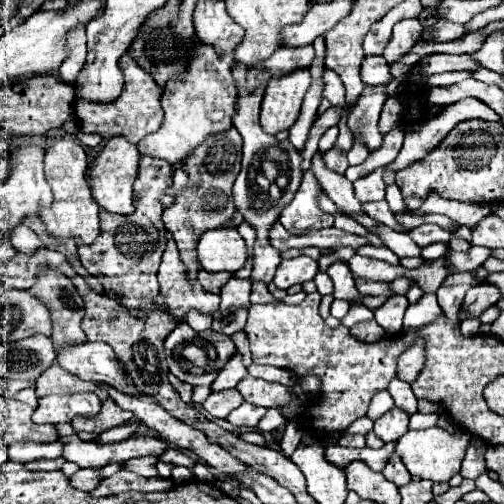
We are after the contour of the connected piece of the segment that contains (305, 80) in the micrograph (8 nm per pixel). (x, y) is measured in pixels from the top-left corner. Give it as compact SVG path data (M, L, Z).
M307 68L269 82L261 102L261 126L265 132L277 134L295 124L309 82L311 76Z

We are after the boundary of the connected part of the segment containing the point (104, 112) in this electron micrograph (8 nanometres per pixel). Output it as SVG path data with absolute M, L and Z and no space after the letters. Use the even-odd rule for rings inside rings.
M127 54L119 60L119 68L125 76L125 84L123 84L123 92L117 100L91 102L85 98L77 98L73 104L73 112L79 120L81 132L99 134L101 138L113 138L117 134L125 134L125 138L129 138L133 144L137 144L143 136L159 130L159 126L163 122L163 110L159 104L163 90L153 82L153 78L149 78L149 74L145 74L145 70L141 70L137 64L133 64L133 58L127 58Z

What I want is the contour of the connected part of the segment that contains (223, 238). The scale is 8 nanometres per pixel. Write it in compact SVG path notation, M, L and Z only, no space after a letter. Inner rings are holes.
M209 230L199 238L199 262L207 272L237 272L245 266L247 248L239 232Z

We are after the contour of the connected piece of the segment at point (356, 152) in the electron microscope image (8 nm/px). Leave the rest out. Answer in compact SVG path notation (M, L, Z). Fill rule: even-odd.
M353 142L353 148L347 152L347 160L349 160L349 164L363 162L367 156L369 156L369 150L365 150L365 146L361 146L361 142Z

